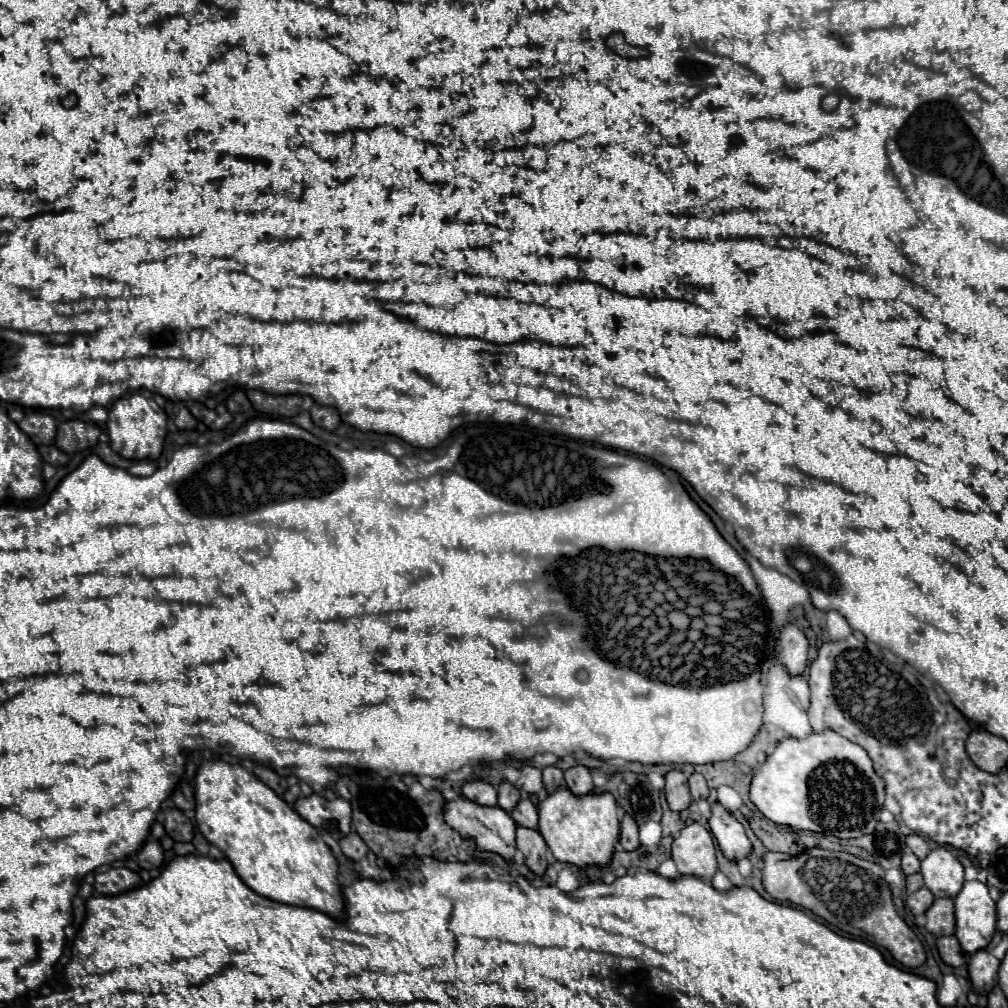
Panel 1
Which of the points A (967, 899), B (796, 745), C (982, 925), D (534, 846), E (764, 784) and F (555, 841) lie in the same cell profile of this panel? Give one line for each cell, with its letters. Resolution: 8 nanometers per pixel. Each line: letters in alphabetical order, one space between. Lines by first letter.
A C
B E
D
F

